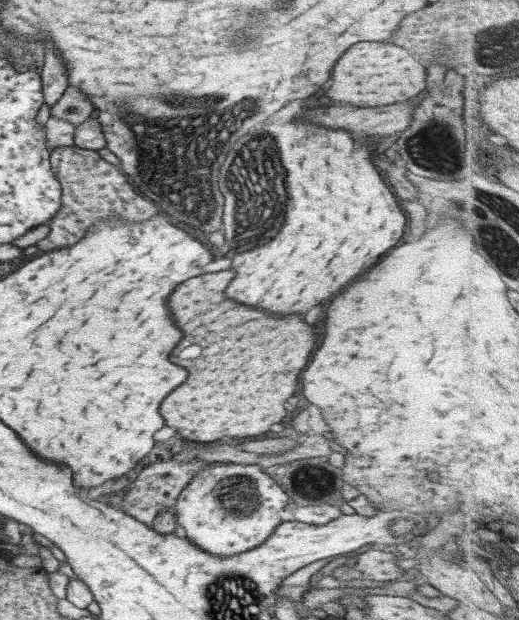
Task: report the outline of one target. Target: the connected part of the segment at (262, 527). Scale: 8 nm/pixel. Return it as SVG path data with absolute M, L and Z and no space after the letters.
M215 463L203 471L198 471L176 496L173 516L177 525L183 529L186 539L201 551L211 555L229 557L236 553L249 551L261 545L273 530L282 522L279 511L287 505L285 493L255 465Z

